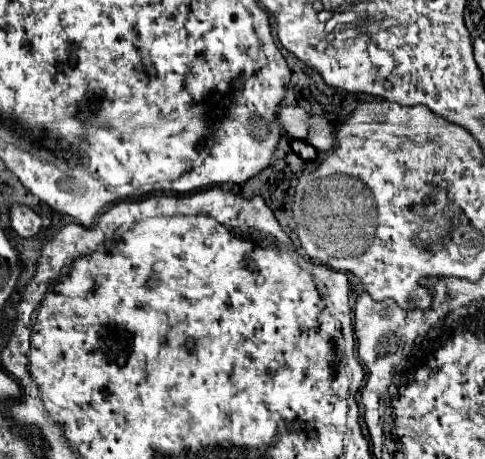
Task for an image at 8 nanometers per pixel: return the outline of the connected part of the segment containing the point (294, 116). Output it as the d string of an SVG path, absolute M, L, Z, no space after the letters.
M282 105L278 109L278 121L284 131L294 139L306 139L308 135L308 113L300 105Z

